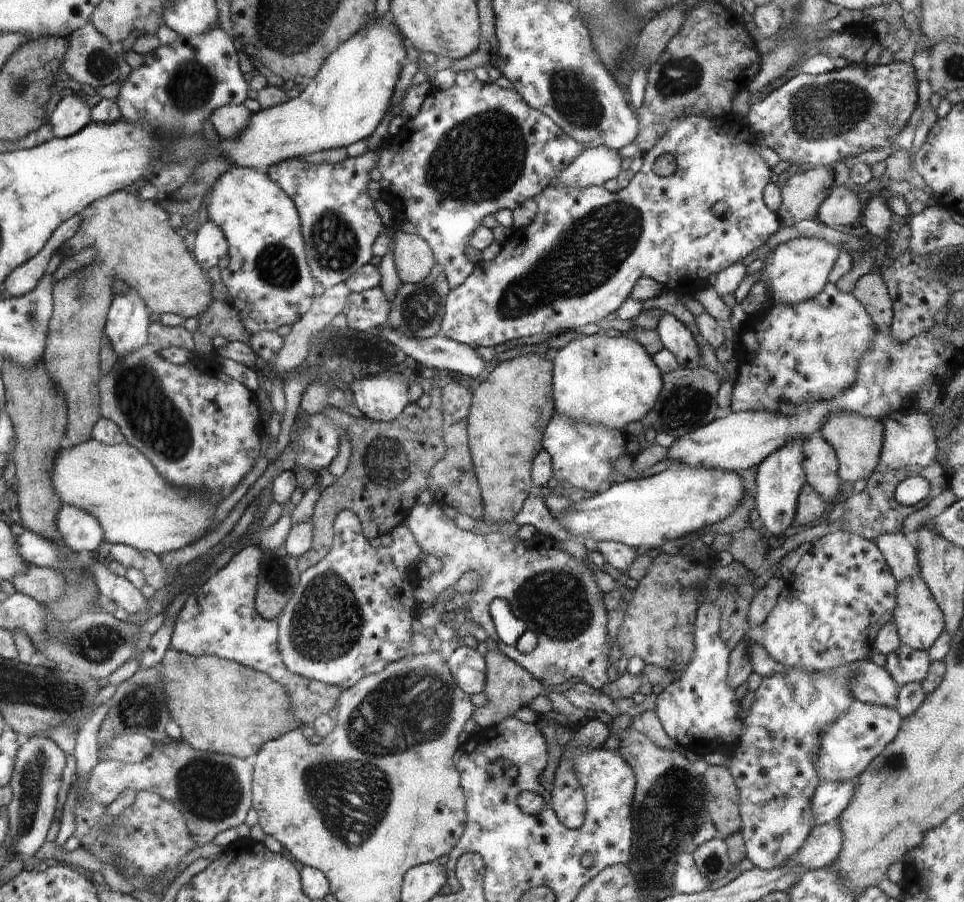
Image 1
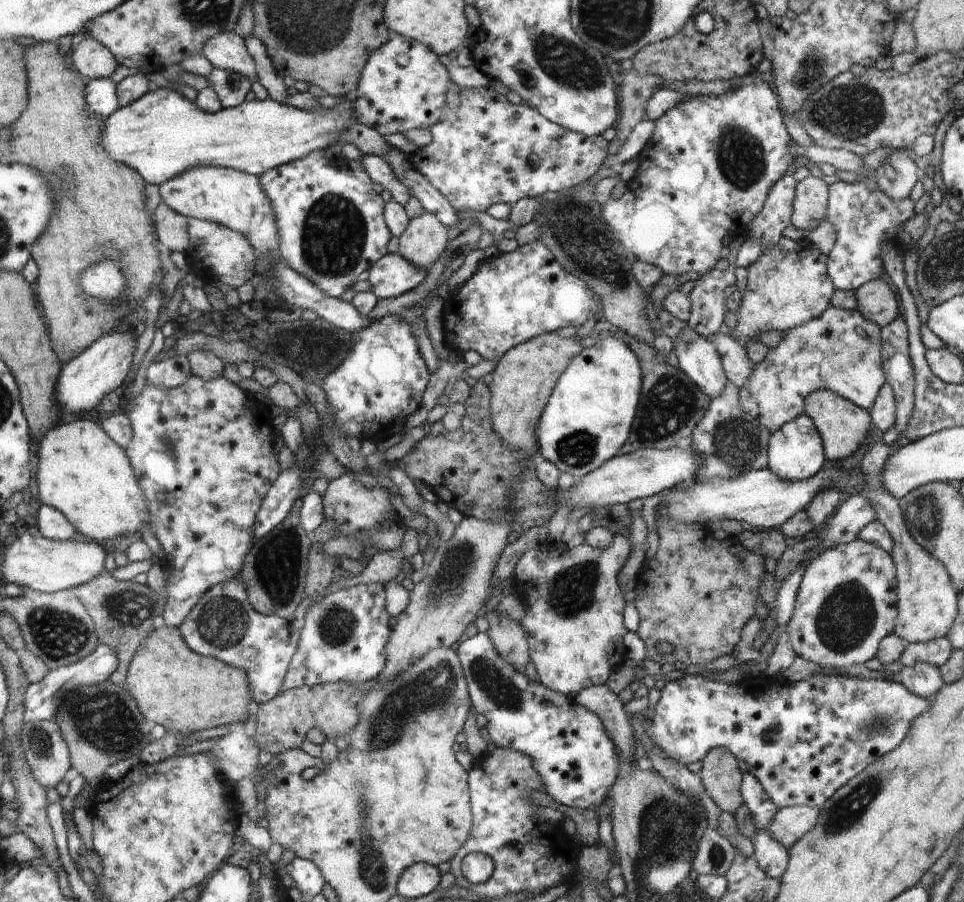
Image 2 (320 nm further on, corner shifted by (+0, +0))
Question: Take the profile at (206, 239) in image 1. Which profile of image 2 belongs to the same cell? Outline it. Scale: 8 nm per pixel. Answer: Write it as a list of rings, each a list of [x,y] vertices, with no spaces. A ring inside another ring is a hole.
[[[189,217],[187,225],[189,234],[187,254],[194,254],[200,260],[200,264],[206,270],[210,270],[210,274],[216,280],[220,280],[222,284],[237,289],[254,274],[254,266],[257,266],[257,262],[254,262],[255,250],[253,249],[250,238],[244,233],[221,224],[213,223],[212,221],[192,217]]]

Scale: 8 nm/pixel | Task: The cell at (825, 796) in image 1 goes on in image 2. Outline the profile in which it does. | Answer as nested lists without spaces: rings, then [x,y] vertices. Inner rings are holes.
[[[782,807],[767,828],[774,840],[789,849],[800,840],[816,822],[820,809],[816,807]]]

